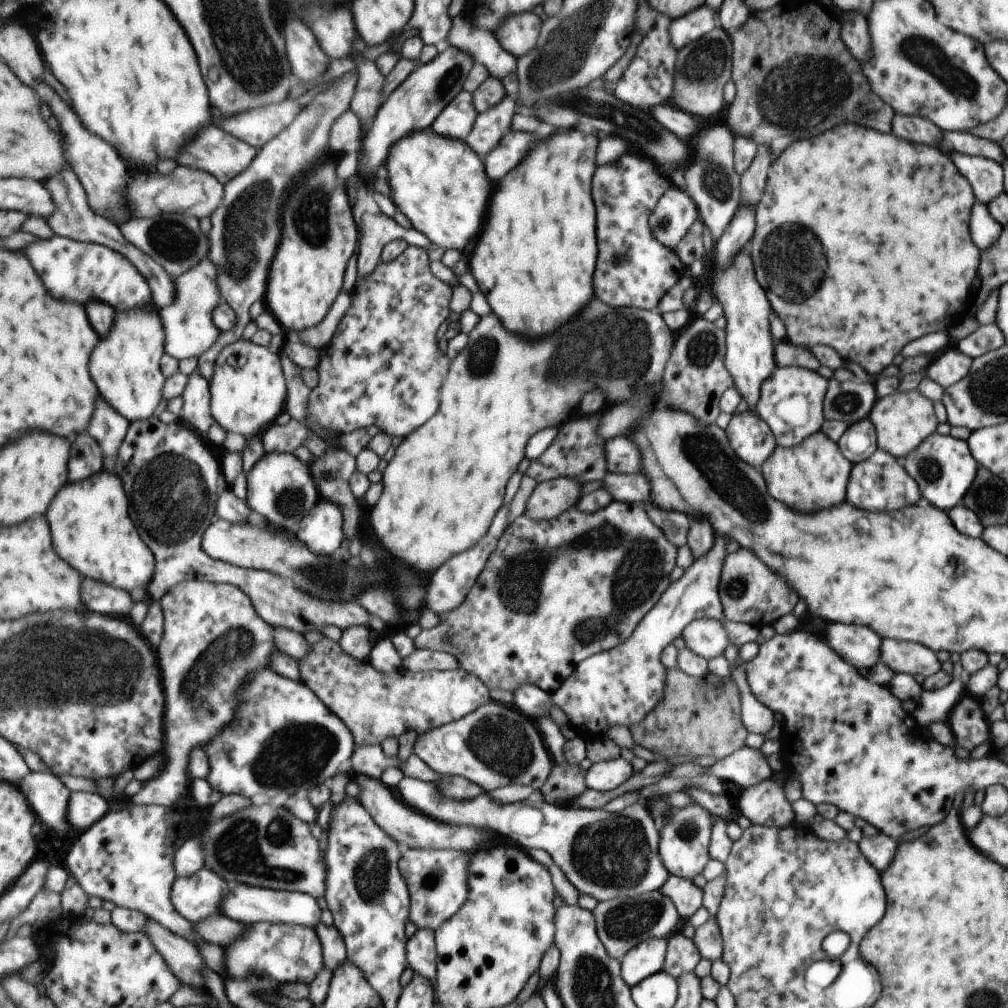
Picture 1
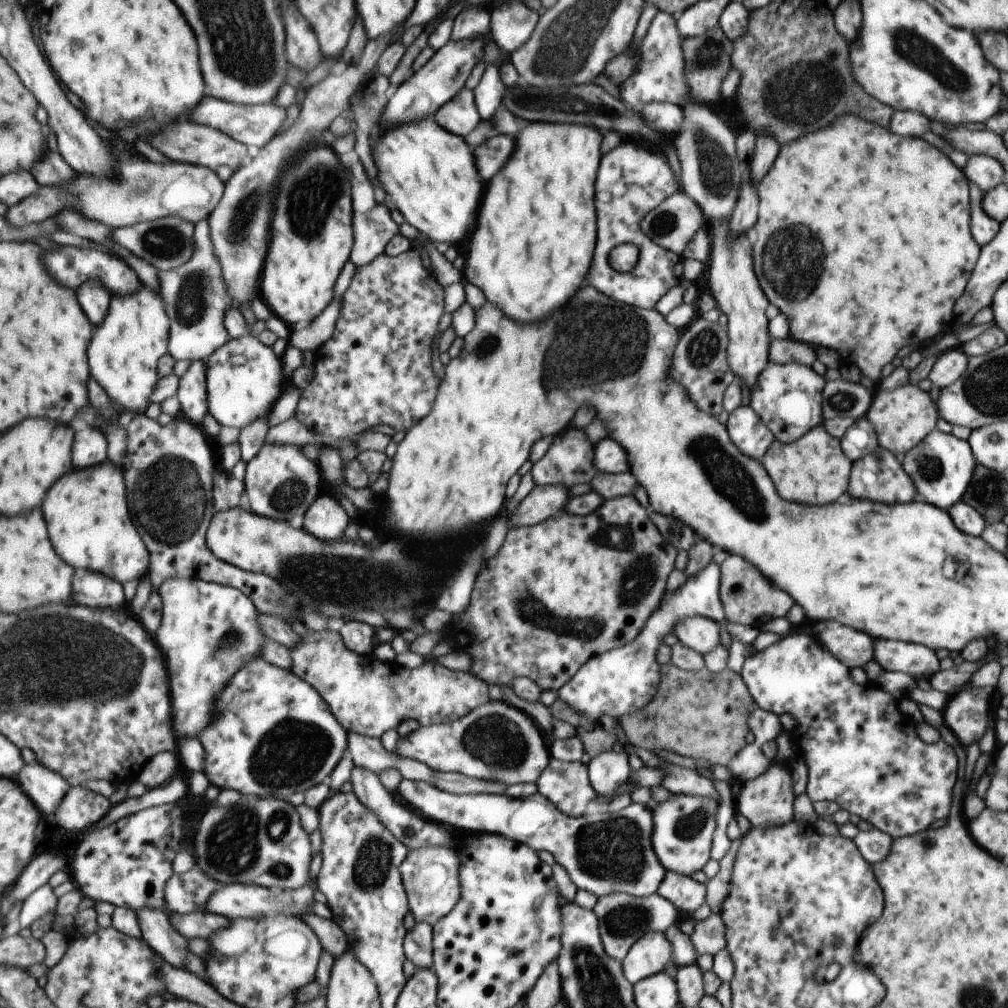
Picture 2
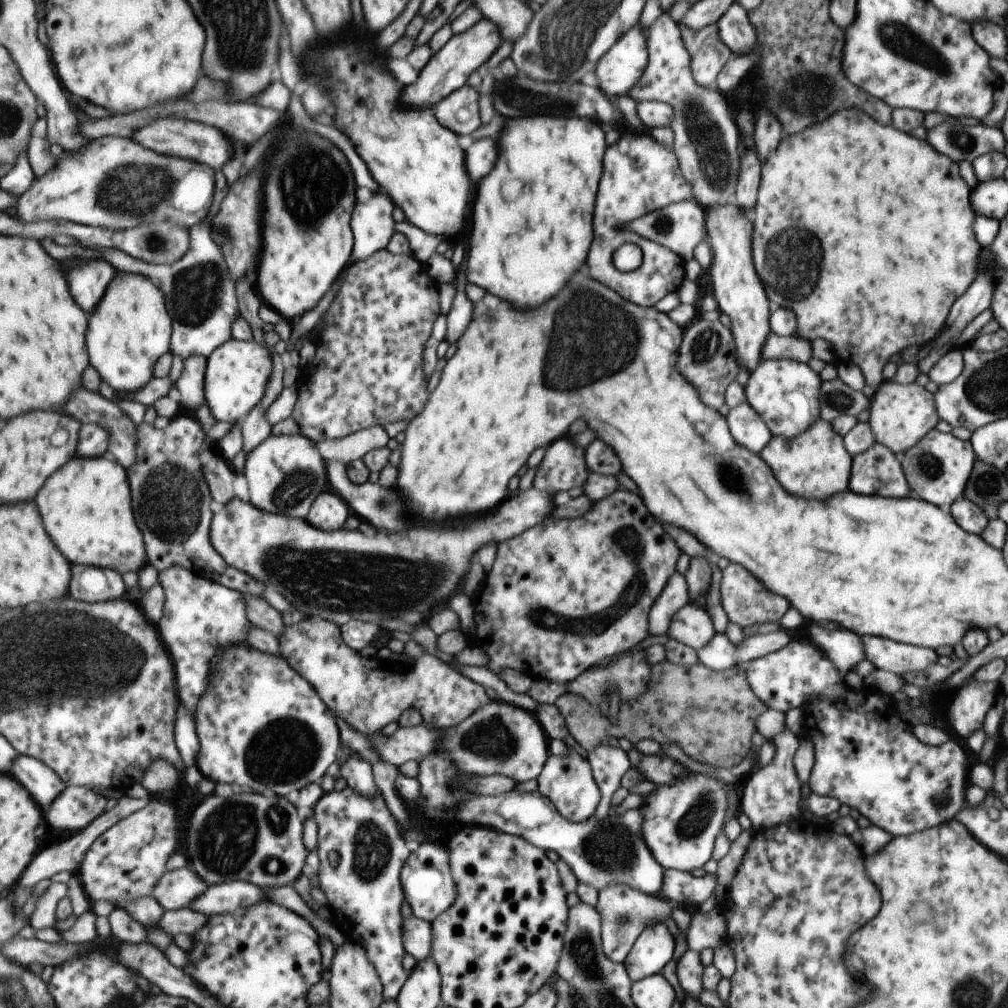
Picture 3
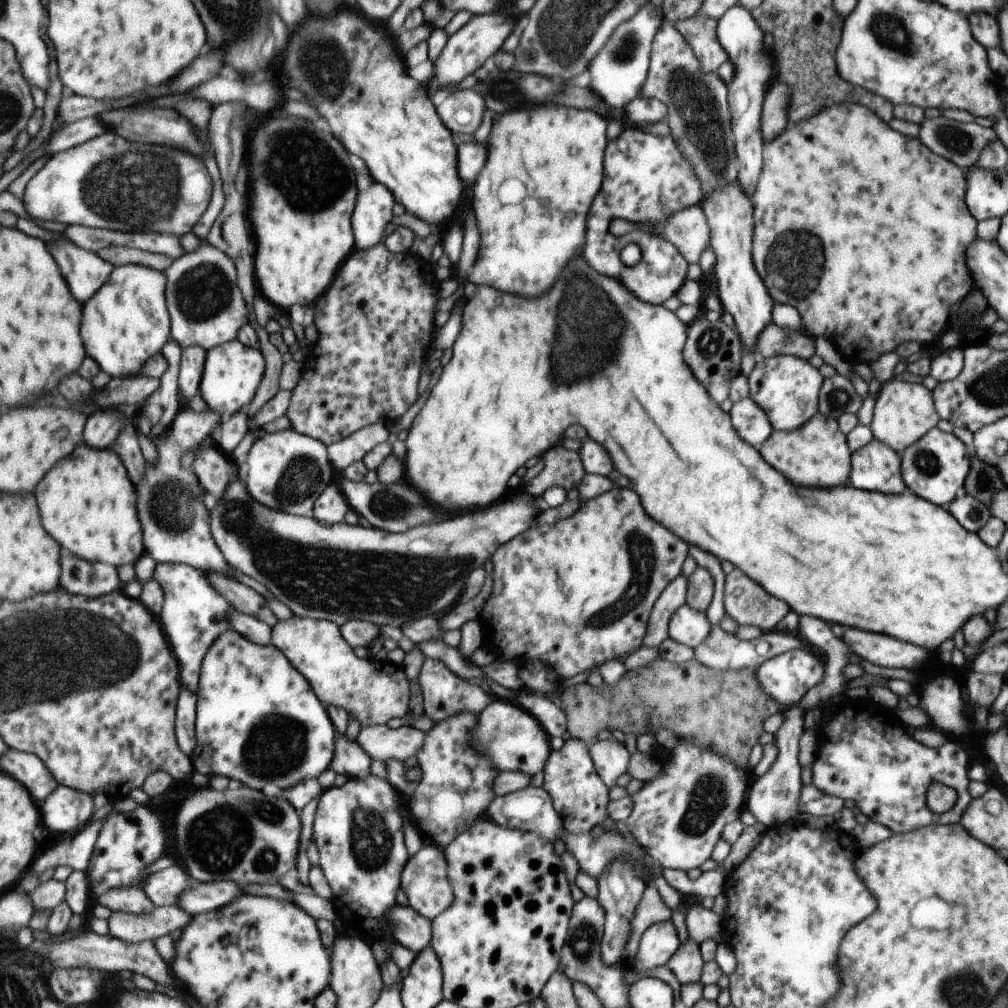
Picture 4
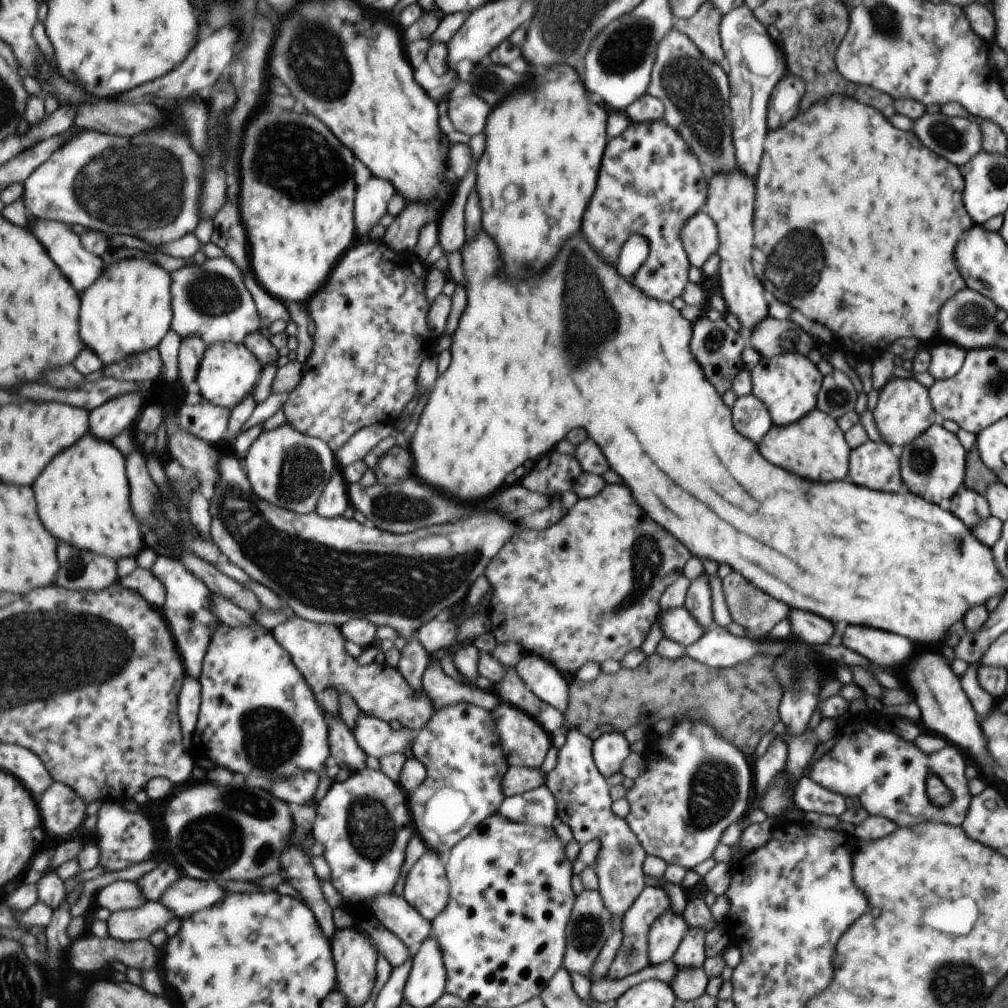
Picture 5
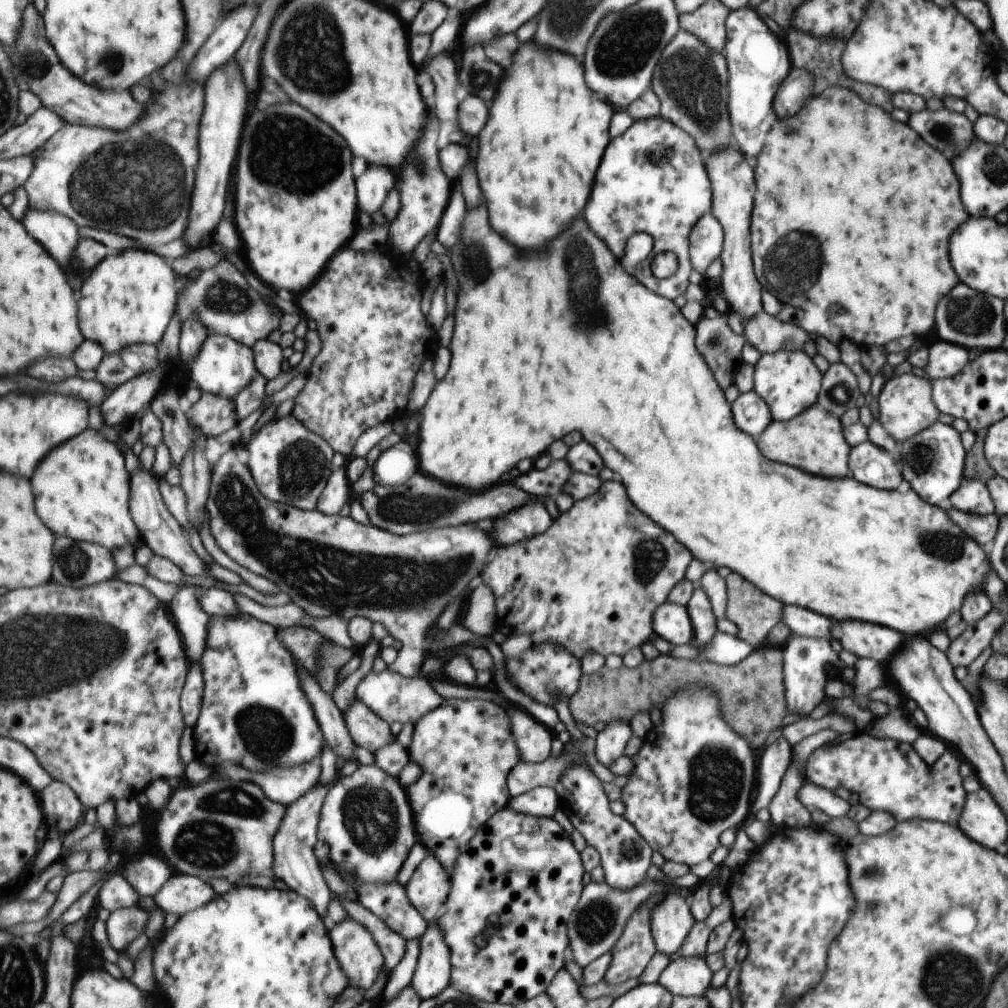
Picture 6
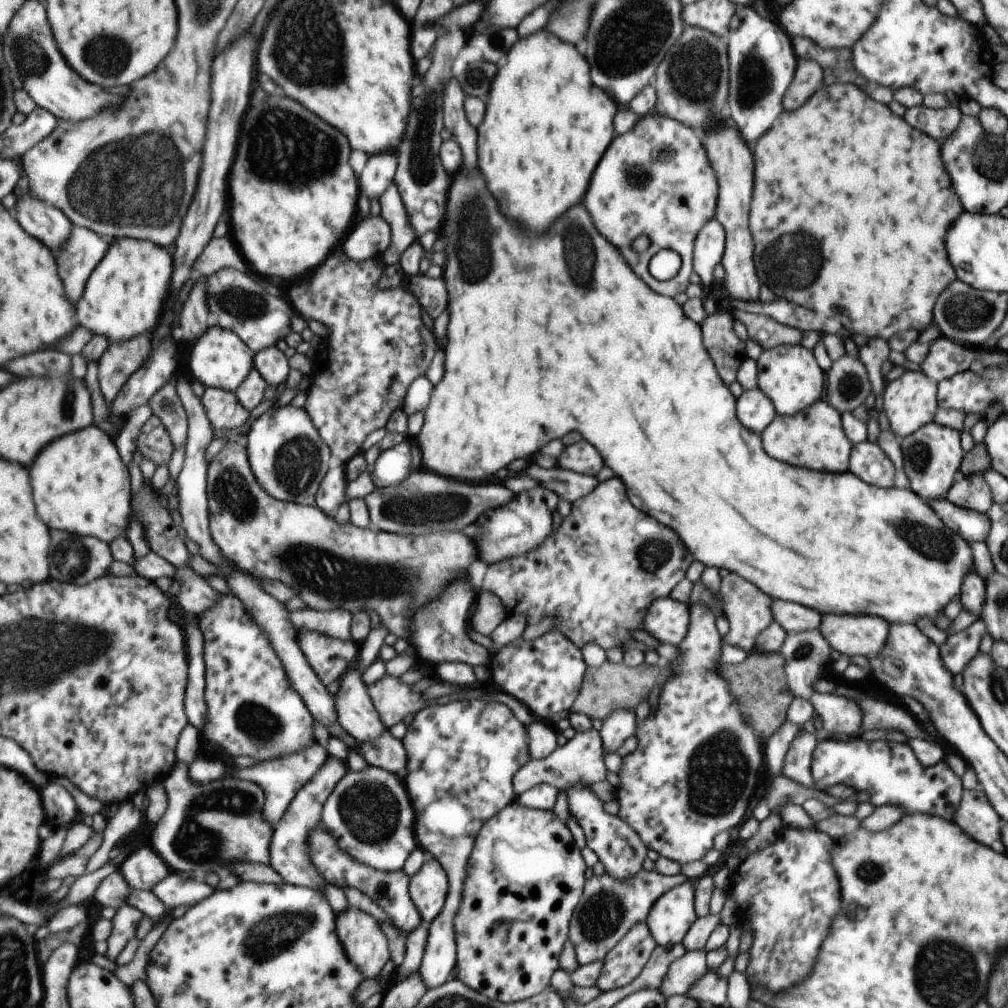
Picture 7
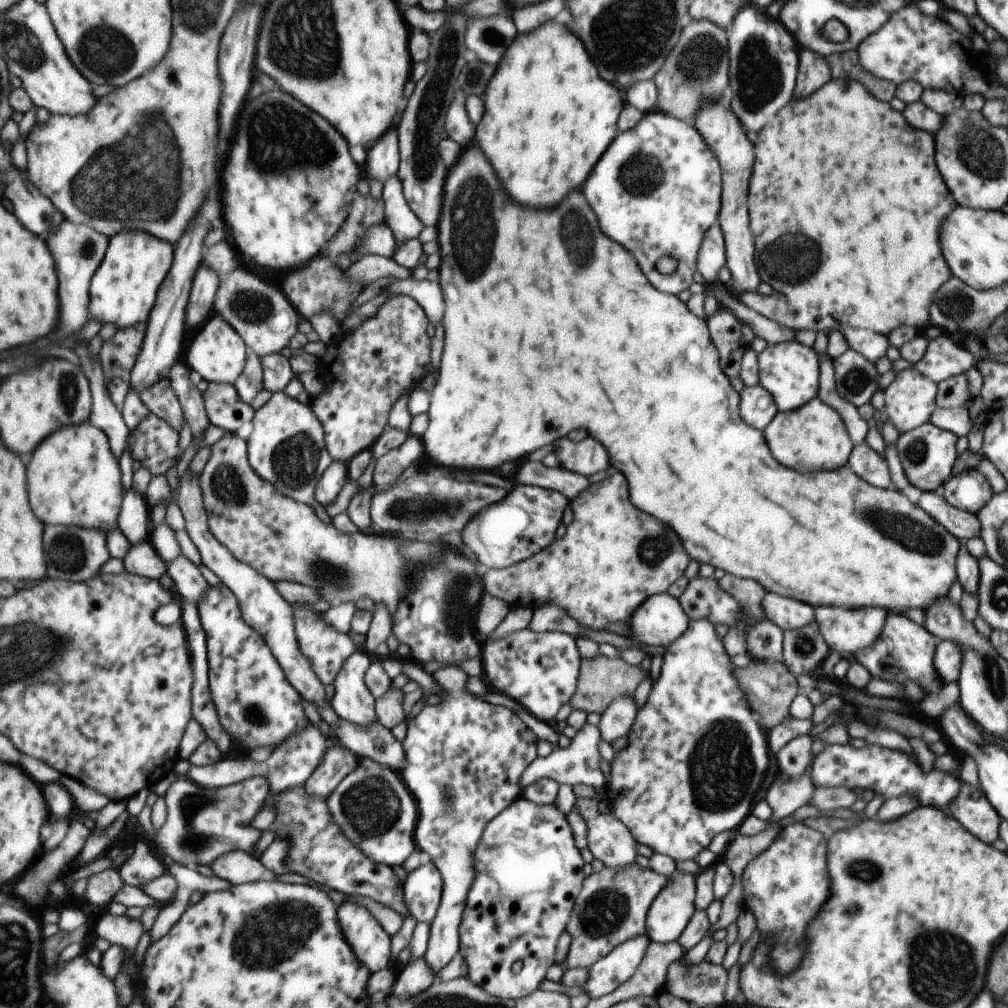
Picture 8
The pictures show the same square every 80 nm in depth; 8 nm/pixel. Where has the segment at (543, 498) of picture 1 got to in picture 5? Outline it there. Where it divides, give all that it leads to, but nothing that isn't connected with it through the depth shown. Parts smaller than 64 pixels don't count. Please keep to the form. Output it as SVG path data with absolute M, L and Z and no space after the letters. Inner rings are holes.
M229 452L219 462L220 479L212 503L209 503L209 512L212 518L211 536L225 558L241 568L249 578L267 586L280 598L281 603L289 605L301 618L316 623L336 624L338 627L359 618L376 627L392 627L405 641L399 650L400 657L395 669L416 693L422 690L421 677L431 661L429 653L417 640L421 624L429 622L437 612L457 604L466 596L469 584L484 574L487 562L496 556L518 528L516 520L507 519L500 513L487 512L471 514L469 518L451 524L421 528L409 534L389 534L377 530L371 524L362 525L342 515L327 518L317 511L303 514L275 506L253 490L249 475L241 468L244 461Z

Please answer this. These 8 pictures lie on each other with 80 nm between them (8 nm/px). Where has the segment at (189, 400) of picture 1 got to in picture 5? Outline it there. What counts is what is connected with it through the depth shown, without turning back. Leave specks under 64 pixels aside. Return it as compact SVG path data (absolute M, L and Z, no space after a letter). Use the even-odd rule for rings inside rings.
M198 336L182 339L180 348L180 376L179 379L187 392L198 392L197 373L208 348L203 338Z

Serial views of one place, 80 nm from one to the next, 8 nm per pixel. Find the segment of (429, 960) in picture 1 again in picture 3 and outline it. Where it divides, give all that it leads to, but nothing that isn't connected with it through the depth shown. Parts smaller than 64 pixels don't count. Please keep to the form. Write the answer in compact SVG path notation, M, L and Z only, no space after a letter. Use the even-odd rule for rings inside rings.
M413 915L402 918L401 944L404 952L409 954L415 962L425 962L425 958L431 956L431 924Z

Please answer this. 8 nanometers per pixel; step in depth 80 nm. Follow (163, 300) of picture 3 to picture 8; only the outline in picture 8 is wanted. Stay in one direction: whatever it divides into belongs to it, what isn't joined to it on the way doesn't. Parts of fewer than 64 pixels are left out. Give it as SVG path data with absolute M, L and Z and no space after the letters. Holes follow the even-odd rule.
M125 229L111 237L108 252L93 282L92 319L116 324L119 329L130 326L144 328L157 302L159 286L167 278L173 264L173 243L141 230Z

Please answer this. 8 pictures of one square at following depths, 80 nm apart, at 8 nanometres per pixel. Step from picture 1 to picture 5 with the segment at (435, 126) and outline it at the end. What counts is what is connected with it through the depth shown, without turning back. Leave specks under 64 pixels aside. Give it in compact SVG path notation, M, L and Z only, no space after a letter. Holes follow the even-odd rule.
M469 94L459 99L448 97L446 104L449 120L453 122L455 130L467 136L479 134L483 130L489 108L481 98L477 98L477 95Z

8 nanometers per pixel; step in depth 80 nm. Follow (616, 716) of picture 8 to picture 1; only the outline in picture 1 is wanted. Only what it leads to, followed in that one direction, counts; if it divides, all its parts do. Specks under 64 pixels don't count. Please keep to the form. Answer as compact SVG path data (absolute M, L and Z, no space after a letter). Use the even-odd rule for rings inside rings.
M622 757L591 763L584 772L587 788L596 791L611 791L626 784L633 774L629 761Z

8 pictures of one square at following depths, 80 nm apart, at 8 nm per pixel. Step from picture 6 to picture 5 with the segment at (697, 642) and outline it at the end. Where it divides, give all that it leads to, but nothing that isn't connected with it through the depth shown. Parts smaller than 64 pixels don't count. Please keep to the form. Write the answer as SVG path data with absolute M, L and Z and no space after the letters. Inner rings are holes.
M703 572L694 580L690 580L684 607L693 615L693 618L697 619L700 626L705 628L705 631L713 625L711 588Z

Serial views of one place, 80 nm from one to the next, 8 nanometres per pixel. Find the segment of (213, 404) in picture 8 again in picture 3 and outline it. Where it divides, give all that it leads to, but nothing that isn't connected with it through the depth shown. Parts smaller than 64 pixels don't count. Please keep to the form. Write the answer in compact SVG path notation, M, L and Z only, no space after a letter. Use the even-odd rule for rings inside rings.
M175 416L165 430L157 430L155 426L144 422L139 425L136 450L138 457L135 466L129 470L129 480L133 484L133 510L137 510L137 522L141 522L141 530L145 530L148 561L159 573L179 566L191 570L201 578L263 598L267 584L243 570L228 566L223 556L213 547L210 534L215 511L209 510L211 490L202 470L207 453L199 454L205 433L195 416ZM195 478L203 478L205 498L201 498L201 510L199 482Z

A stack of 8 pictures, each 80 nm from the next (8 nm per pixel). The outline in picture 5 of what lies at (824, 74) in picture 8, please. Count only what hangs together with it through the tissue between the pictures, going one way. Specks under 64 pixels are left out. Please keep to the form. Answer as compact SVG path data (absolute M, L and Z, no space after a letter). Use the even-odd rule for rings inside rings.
M786 74L772 90L768 102L768 132L782 127L797 112L799 101L804 93L803 79L798 75Z

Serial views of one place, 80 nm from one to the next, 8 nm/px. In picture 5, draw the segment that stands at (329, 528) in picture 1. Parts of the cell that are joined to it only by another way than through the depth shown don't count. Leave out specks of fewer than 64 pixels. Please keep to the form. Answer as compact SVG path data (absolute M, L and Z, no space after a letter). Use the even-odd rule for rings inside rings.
M338 469L318 500L316 511L321 516L335 518L345 514L345 510L349 508L351 508L349 483L344 477L342 469Z

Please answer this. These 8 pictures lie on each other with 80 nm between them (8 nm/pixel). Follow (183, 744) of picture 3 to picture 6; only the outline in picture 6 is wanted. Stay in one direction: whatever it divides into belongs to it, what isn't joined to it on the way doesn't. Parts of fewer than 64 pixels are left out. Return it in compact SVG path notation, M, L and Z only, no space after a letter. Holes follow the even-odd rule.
M193 663L193 666L190 666L189 678L184 686L181 701L186 724L192 729L198 726L198 720L204 705L205 687L202 664Z

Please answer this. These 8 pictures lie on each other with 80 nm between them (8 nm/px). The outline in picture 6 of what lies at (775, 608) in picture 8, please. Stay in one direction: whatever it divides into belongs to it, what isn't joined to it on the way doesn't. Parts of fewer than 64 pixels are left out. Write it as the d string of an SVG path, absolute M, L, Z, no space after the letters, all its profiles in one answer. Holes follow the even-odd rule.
M785 606L780 610L780 621L791 634L809 638L825 638L825 628L829 628L829 620L799 606Z

